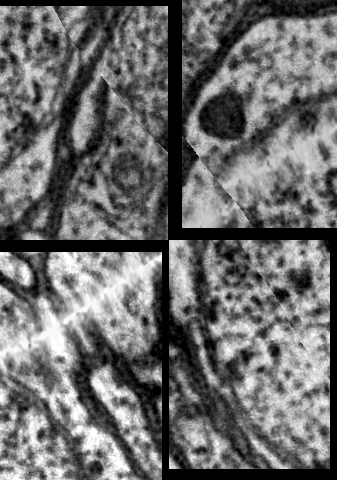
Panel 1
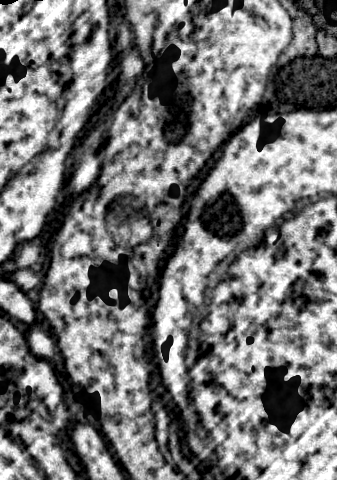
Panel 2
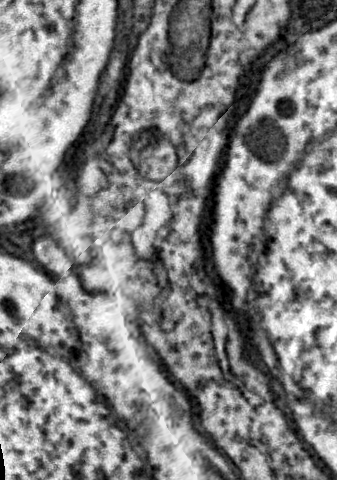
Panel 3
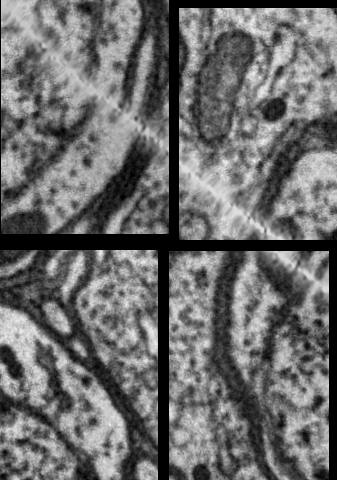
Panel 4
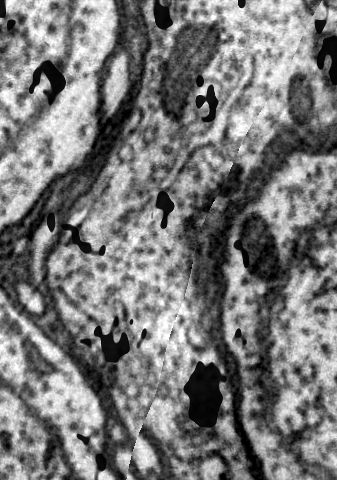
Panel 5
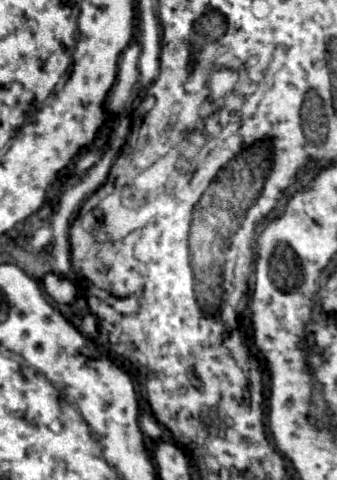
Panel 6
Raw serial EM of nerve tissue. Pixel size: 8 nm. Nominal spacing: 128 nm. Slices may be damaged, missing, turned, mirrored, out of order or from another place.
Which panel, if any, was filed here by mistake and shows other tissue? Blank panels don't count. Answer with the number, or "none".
none

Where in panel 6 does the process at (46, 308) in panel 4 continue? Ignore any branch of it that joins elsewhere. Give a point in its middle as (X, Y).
(61, 290)

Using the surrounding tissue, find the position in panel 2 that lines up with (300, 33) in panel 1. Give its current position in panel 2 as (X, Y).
(299, 128)

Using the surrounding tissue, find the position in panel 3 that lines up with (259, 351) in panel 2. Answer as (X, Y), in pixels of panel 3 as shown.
(304, 260)

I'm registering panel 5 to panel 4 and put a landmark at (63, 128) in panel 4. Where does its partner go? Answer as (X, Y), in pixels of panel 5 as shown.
(27, 122)

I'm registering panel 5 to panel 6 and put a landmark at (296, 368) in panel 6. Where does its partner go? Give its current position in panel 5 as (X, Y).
(278, 368)

